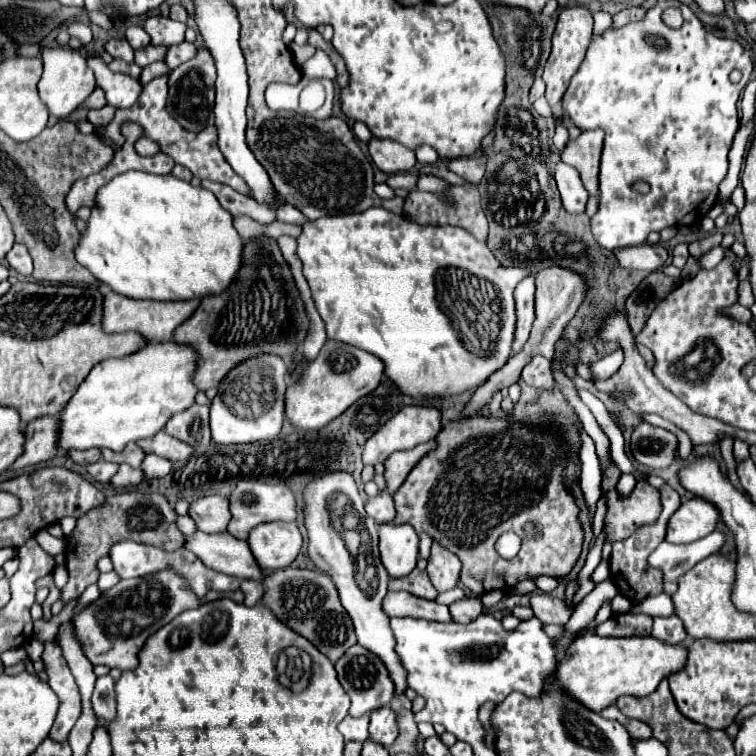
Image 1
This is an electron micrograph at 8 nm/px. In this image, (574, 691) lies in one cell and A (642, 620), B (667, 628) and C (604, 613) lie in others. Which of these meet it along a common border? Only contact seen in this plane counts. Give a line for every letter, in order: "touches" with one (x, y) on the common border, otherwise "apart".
A: touches (620, 637)
B: touches (665, 642)
C: touches (584, 632)

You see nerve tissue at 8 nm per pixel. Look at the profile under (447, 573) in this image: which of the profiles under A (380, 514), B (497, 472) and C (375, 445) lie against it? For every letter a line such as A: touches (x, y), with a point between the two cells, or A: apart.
A: apart
B: touches (451, 552)
C: apart

